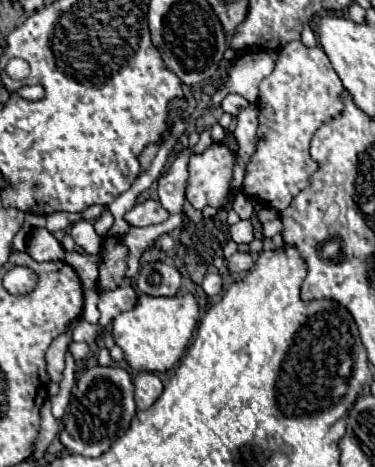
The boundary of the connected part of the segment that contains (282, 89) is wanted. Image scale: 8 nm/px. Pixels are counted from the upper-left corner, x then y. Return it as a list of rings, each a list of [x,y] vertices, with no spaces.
[[[291,41],[279,49],[275,69],[259,85],[259,129],[257,147],[251,155],[243,193],[265,201],[278,212],[289,207],[293,197],[309,185],[309,175],[317,165],[309,155],[313,133],[327,121],[343,113],[341,81],[331,69],[321,47],[305,47],[301,41]]]

